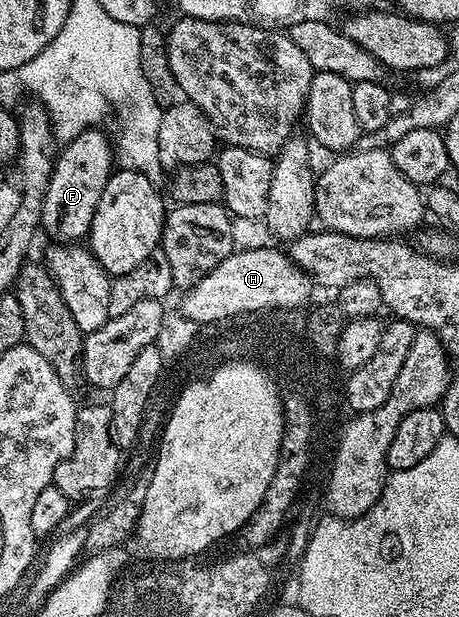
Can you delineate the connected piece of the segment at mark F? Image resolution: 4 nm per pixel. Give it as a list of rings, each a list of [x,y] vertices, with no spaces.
[[[94,128],[85,130],[75,140],[64,143],[60,147],[59,153],[55,158],[53,175],[49,177],[49,183],[45,189],[45,199],[41,209],[40,229],[47,237],[53,238],[57,244],[77,244],[88,235],[91,228],[91,220],[95,216],[95,208],[99,204],[99,196],[103,196],[103,188],[107,188],[107,180],[115,169],[115,146],[104,134],[104,129]]]

